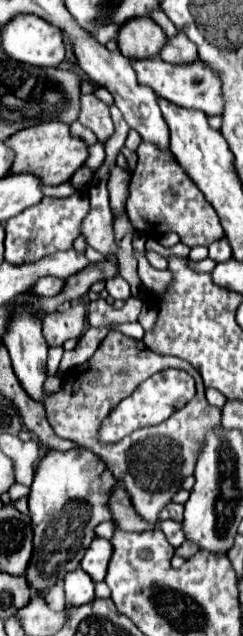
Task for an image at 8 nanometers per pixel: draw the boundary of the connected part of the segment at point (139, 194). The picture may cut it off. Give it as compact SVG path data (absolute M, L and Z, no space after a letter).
M141 142L137 148L137 168L131 178L129 198L125 204L127 216L137 232L147 236L161 236L165 232L175 232L181 236L181 242L189 248L209 246L215 240L223 238L223 228L213 206L205 200L195 182L187 176L183 166L167 150L157 148L157 144Z

